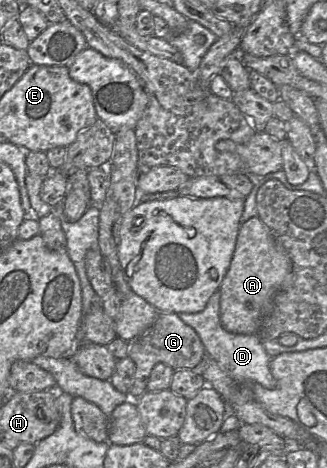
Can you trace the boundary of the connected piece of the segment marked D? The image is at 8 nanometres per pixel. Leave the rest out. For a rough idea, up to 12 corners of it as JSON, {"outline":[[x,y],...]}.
{"outline":[[220,288],[198,313],[179,318],[206,354],[249,392],[274,389],[271,357],[258,334],[220,321]]}

